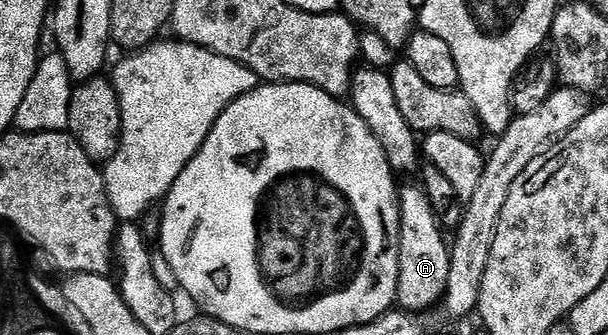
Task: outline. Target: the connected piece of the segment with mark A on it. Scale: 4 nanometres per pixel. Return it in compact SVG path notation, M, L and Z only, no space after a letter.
M403 184L399 188L398 210L400 211L400 235L398 236L398 278L396 279L398 300L396 305L399 310L422 315L425 314L425 309L430 309L433 305L435 308L446 296L448 271L450 270L450 245L448 244L447 234L442 226L438 224L432 203L421 184Z

